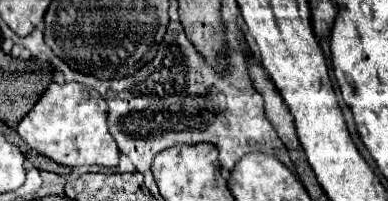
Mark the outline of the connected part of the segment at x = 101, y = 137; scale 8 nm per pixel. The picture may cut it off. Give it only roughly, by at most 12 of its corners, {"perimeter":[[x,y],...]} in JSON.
{"perimeter":[[51,83],[17,133],[65,167],[115,167],[105,101]]}

